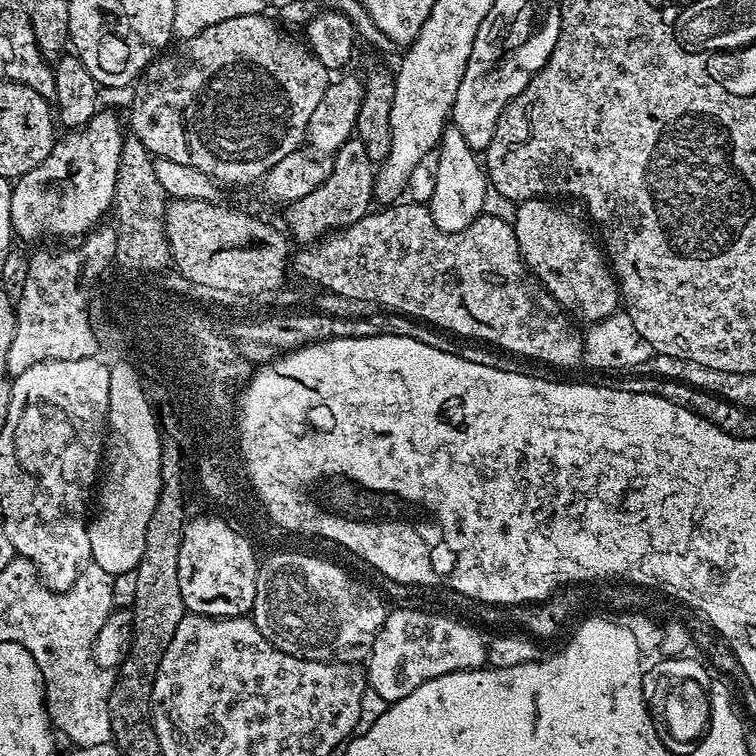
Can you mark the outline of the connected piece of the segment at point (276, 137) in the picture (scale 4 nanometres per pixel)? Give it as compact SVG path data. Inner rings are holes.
M261 14L259 16L230 18L226 22L218 22L206 30L202 30L202 34L194 34L194 38L183 41L179 45L180 49L173 56L165 55L163 58L153 60L140 73L134 84L136 93L132 96L131 135L140 140L142 146L146 146L146 150L151 152L153 157L160 156L173 162L180 162L185 166L194 167L195 170L200 170L202 174L208 175L217 185L223 186L223 184L244 184L247 180L261 181L276 162L281 161L291 152L297 151L305 143L310 114L317 109L318 102L326 92L330 83L330 70L317 59L316 53L308 47L307 43L300 41L299 44L294 37L287 36L283 32L285 29L275 19L273 19L274 21L267 20L266 17L267 15Z

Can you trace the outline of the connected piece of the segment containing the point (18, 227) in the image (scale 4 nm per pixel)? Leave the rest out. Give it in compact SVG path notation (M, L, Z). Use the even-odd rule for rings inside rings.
M97 111L90 122L84 127L68 130L64 137L57 139L47 152L37 159L28 169L28 173L19 177L13 183L12 197L10 198L10 214L12 226L17 237L32 240L35 236L76 236L83 238L101 223L100 220L112 206L118 162L122 154L122 146L126 139L126 132L120 129L120 120L112 112ZM96 152L104 152L104 168L96 161Z

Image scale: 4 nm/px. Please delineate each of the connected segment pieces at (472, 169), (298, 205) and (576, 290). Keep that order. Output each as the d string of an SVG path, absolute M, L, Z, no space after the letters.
M445 125L436 157L435 185L428 201L428 212L439 229L457 232L483 213L488 198L487 175L456 125Z
M351 138L337 149L331 159L330 176L313 193L287 205L288 213L284 220L288 223L293 238L304 240L300 242L312 242L350 226L368 215L373 207L374 162L366 154L366 146L362 146L360 140Z
M532 197L515 207L511 225L520 256L529 273L566 312L585 322L603 320L619 307L619 284L599 243L594 238L592 240L583 224L572 213L554 204L557 203L546 198Z

